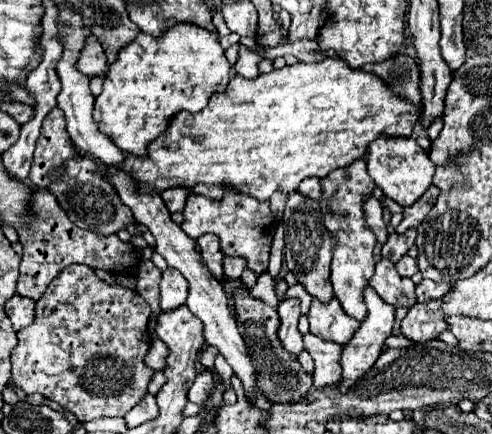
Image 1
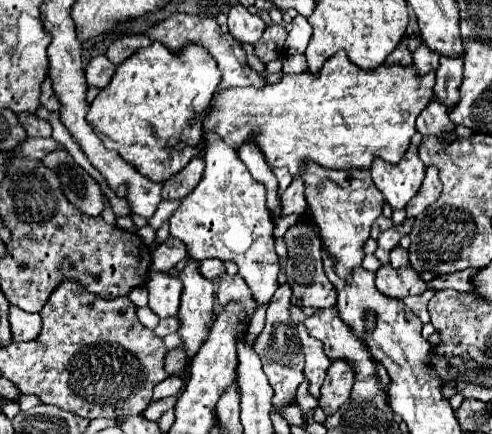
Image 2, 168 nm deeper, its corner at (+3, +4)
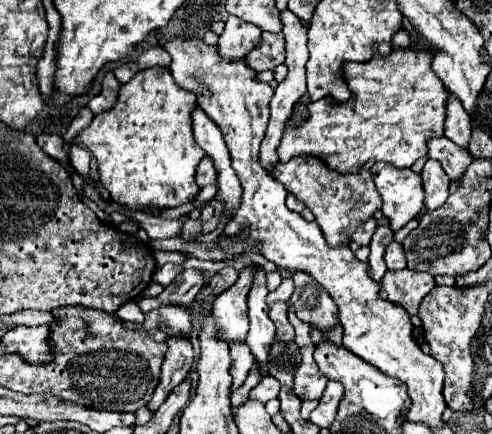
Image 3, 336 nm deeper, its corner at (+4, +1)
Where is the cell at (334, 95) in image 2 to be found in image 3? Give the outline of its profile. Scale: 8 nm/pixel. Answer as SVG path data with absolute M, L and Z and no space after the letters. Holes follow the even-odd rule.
M373 45L374 55L367 63L347 63L343 65L345 81L353 91L353 97L347 103L335 105L331 99L319 99L309 103L309 119L293 129L285 129L279 159L285 163L295 155L315 155L323 159L331 169L339 173L357 173L369 159L385 161L395 165L397 169L409 169L419 157L427 155L427 141L443 135L443 123L447 115L447 95L443 83L431 69L433 49L425 47L407 47L397 49L387 57L381 57L377 45Z

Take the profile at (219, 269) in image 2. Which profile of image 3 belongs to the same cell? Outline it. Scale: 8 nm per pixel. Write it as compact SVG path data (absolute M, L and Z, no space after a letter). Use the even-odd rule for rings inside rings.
M183 269L171 285L165 287L165 291L157 297L143 297L139 301L139 307L143 313L149 313L157 307L163 305L179 305L179 307L189 307L195 299L195 295L201 291L205 281L203 271L199 269Z

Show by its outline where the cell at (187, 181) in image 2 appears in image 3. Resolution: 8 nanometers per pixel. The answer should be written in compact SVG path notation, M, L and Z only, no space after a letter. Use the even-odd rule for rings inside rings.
M205 155L197 167L197 183L199 183L199 187L205 187L205 185L211 185L215 181L217 181L217 171L215 171L213 159Z

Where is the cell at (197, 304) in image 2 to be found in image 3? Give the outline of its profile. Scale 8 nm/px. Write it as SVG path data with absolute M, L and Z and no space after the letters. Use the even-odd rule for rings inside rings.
M169 339L167 341L167 355L161 367L161 379L159 385L151 397L151 401L147 403L147 409L151 413L155 413L161 405L163 399L167 399L169 391L173 391L189 373L191 365L193 365L193 347L189 339Z

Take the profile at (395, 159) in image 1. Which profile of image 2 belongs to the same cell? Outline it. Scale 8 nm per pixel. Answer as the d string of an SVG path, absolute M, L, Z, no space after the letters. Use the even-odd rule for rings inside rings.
M410 146L398 164L390 164L382 158L376 158L372 162L370 172L376 188L384 194L392 210L404 210L408 200L418 192L424 180L426 166L418 158L418 150Z

